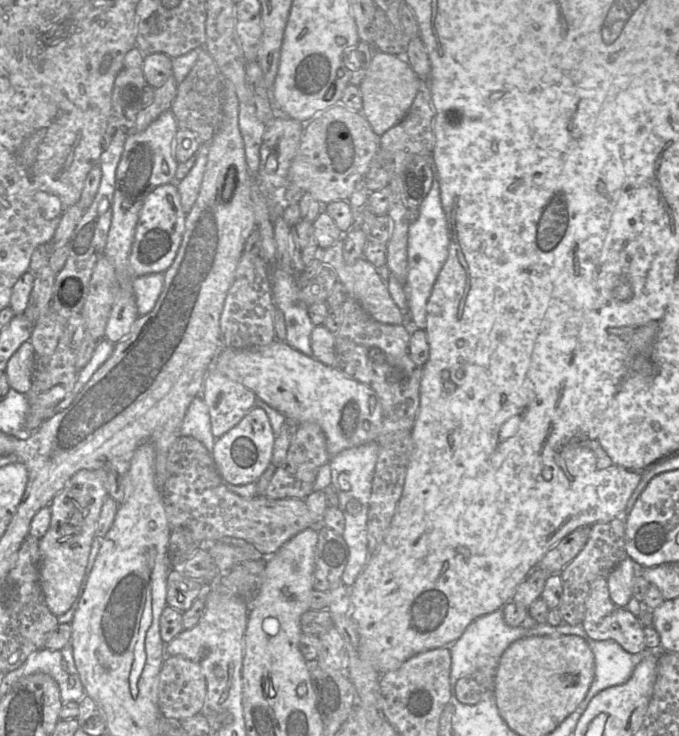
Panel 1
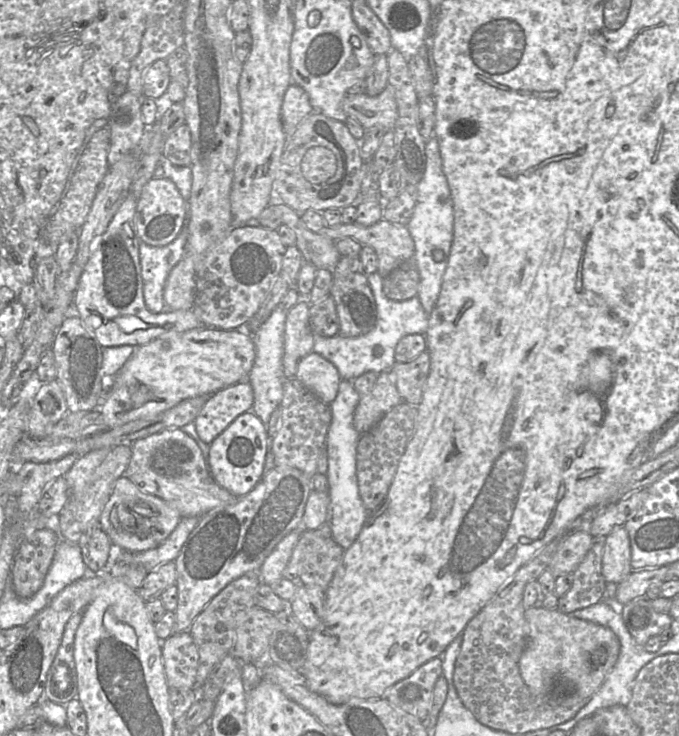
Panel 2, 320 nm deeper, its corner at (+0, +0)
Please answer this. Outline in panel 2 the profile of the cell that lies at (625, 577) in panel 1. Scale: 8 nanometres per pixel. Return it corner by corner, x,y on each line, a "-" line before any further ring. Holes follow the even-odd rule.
621,526
612,530
602,540
602,574
606,582
619,584
631,572
631,547
626,529

